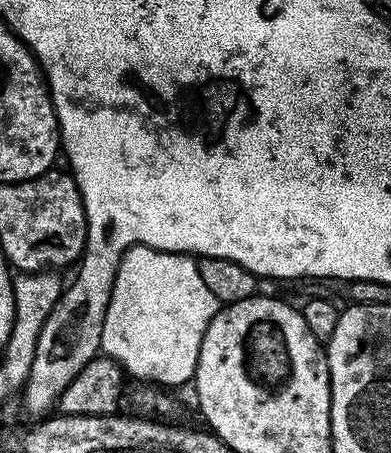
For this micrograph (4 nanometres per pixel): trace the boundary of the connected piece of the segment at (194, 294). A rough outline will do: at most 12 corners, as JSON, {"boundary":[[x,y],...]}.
{"boundary":[[132,246],[100,349],[137,381],[195,377],[220,303],[185,254]]}

